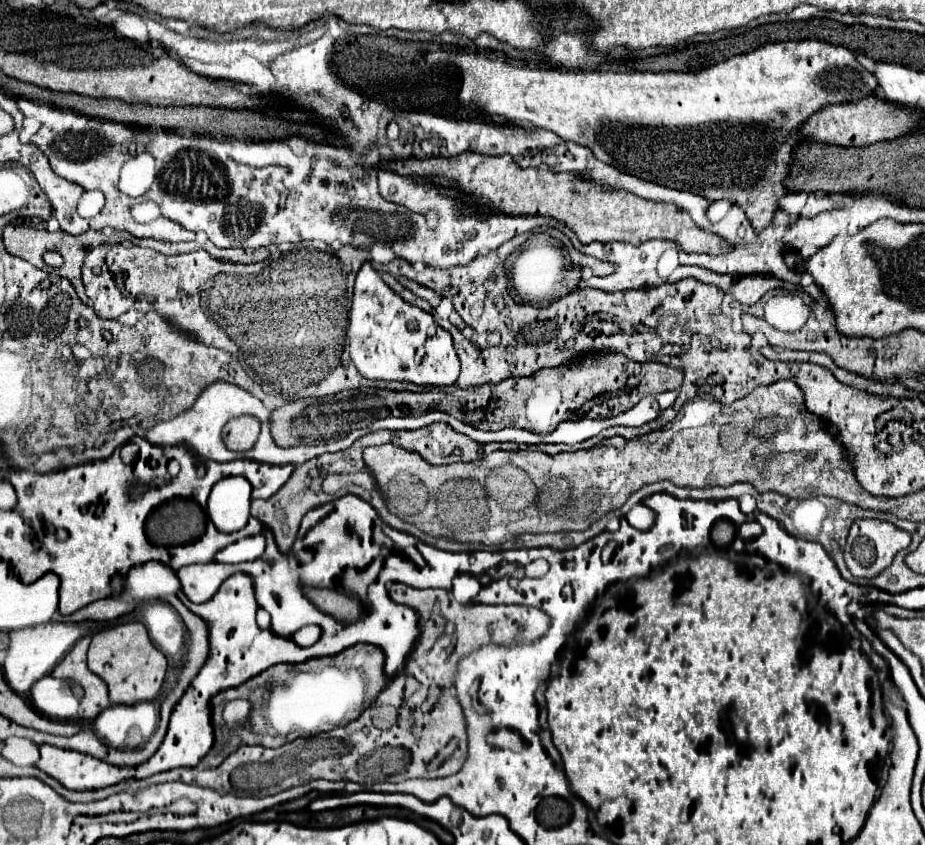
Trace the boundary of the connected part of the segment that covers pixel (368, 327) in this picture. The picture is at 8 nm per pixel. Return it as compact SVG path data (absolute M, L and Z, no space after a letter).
M365 262L355 278L351 316L347 326L349 356L357 370L371 380L407 380L423 386L449 386L459 376L453 338L429 312L411 306L395 294Z

